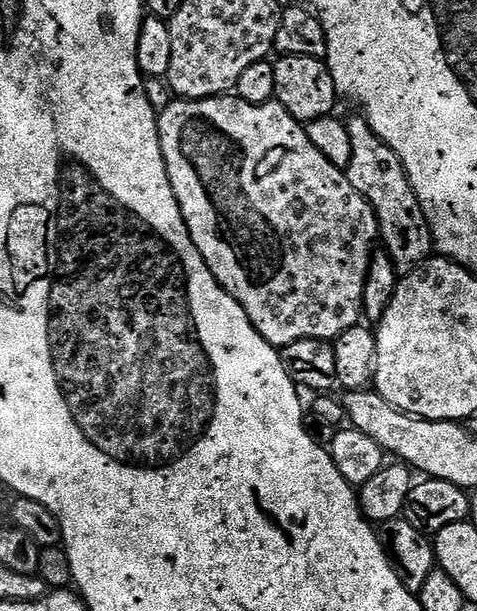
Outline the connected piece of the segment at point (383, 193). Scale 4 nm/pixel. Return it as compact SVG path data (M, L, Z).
M362 116L346 119L349 140L353 140L353 156L346 168L349 184L357 188L375 213L379 222L379 236L382 249L390 256L400 271L407 272L426 262L433 254L431 230L419 207L417 196L407 178L401 160L369 128Z

